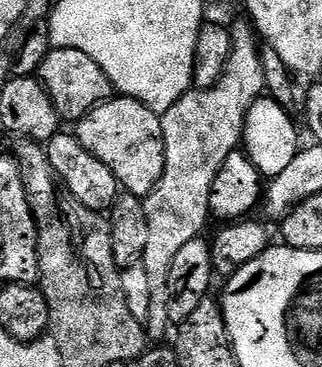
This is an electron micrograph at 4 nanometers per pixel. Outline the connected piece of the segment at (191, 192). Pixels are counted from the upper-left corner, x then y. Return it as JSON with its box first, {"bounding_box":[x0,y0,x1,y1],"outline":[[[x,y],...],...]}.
{"bounding_box":[142,22,265,341],"outline":[[[251,22],[231,24],[232,48],[230,57],[226,61],[226,69],[222,77],[210,89],[195,89],[187,91],[183,97],[170,109],[160,115],[162,137],[165,141],[165,171],[157,187],[144,199],[146,217],[150,221],[150,233],[146,240],[146,249],[142,260],[146,274],[150,276],[150,313],[146,320],[146,335],[149,340],[160,341],[170,330],[168,322],[168,282],[170,269],[174,265],[174,256],[178,249],[186,245],[186,241],[201,238],[203,229],[210,223],[208,198],[210,185],[214,185],[214,177],[218,177],[218,169],[222,169],[222,161],[230,157],[240,146],[244,137],[246,117],[252,106],[265,94],[264,70],[260,56],[261,44],[258,42],[257,32]]]}

